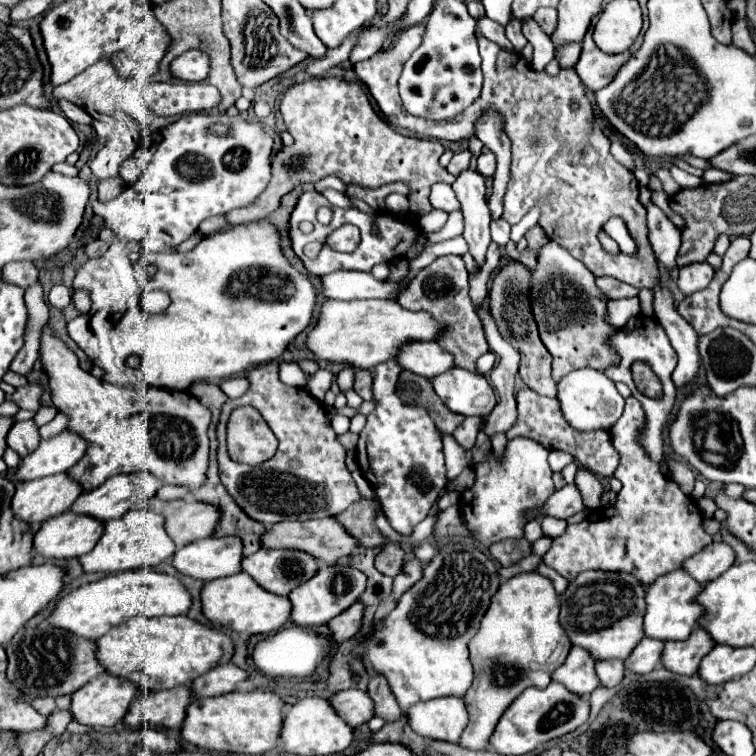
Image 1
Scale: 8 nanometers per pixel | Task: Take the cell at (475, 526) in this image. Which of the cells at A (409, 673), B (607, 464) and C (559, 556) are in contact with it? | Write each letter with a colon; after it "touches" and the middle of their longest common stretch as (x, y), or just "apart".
A: touches (478, 543)
B: touches (530, 439)
C: apart

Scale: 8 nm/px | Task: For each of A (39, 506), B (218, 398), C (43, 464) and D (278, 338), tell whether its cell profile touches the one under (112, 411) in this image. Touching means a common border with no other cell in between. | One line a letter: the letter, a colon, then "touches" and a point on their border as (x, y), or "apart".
A: touches (75, 481)
B: touches (200, 401)
C: touches (87, 443)
D: touches (163, 387)

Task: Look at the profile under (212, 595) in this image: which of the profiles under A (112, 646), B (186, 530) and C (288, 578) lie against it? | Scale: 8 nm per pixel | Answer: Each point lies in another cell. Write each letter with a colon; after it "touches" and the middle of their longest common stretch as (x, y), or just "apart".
A: touches (218, 627)
B: apart
C: touches (261, 585)

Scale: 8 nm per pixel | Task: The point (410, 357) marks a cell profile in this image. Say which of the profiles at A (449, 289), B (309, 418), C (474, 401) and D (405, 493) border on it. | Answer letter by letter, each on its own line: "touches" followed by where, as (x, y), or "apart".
A: touches (447, 351)
B: apart
C: touches (442, 373)
D: touches (400, 364)

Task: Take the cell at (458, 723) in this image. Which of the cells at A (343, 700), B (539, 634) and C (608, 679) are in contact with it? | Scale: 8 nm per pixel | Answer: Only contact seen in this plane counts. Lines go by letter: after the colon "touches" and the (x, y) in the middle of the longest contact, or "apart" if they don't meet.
A: apart
B: touches (468, 718)
C: apart

